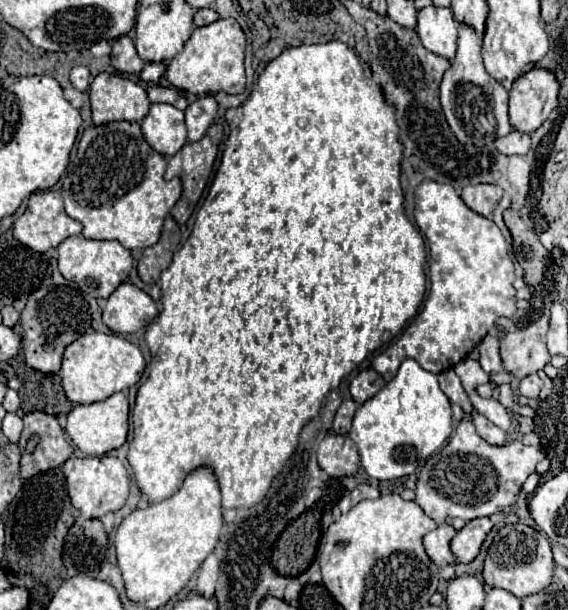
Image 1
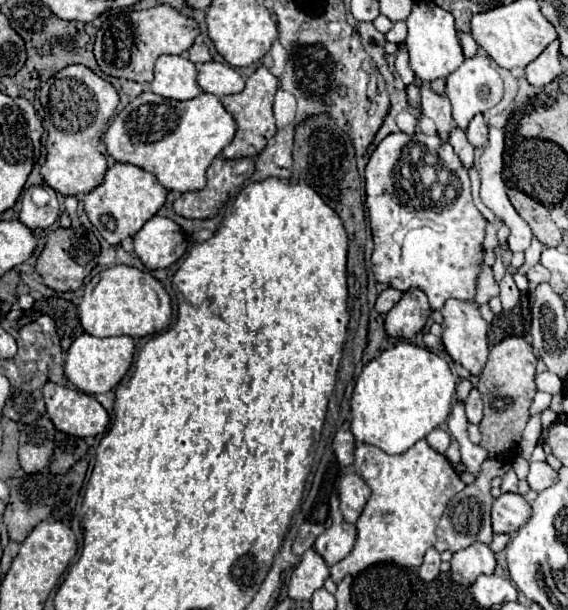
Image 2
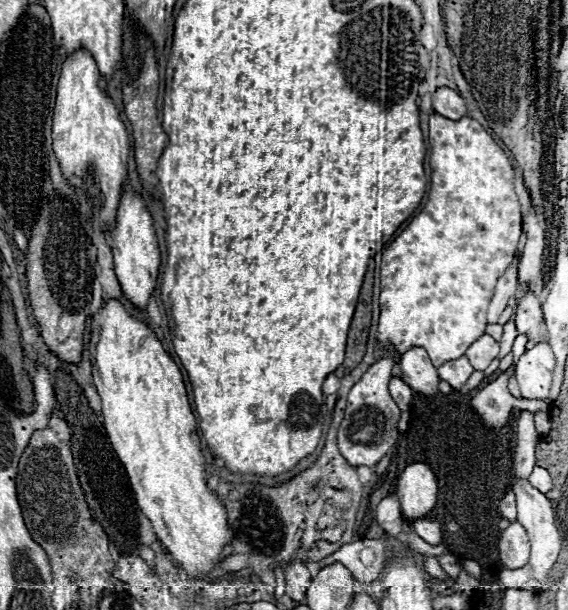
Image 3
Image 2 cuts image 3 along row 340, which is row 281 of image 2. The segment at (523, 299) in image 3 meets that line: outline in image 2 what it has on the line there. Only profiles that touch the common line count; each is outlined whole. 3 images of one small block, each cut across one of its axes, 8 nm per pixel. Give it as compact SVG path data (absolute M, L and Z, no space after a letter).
M536 264L536 266L526 274L526 278L528 278L530 282L540 284L540 282L548 282L548 280L550 280L550 272L548 272L542 264Z

